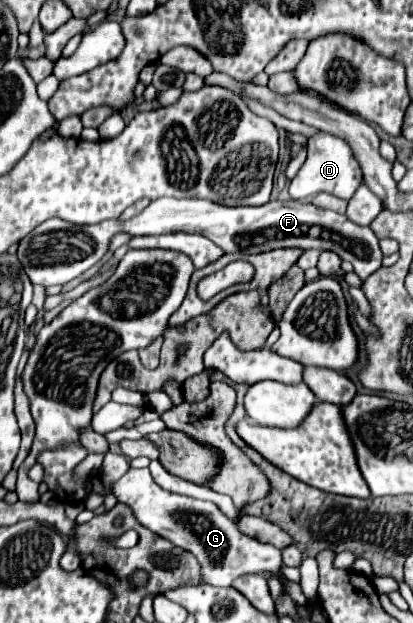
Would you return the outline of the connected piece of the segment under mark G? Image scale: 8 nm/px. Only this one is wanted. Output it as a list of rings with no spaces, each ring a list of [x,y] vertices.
[[[130,468],[122,476],[122,480],[112,486],[112,492],[116,494],[118,502],[124,502],[132,508],[134,516],[142,526],[192,552],[198,558],[198,562],[202,564],[202,584],[230,586],[238,576],[248,572],[280,572],[282,552],[276,546],[262,544],[242,534],[236,524],[218,510],[216,504],[160,488],[152,480],[148,468]]]

